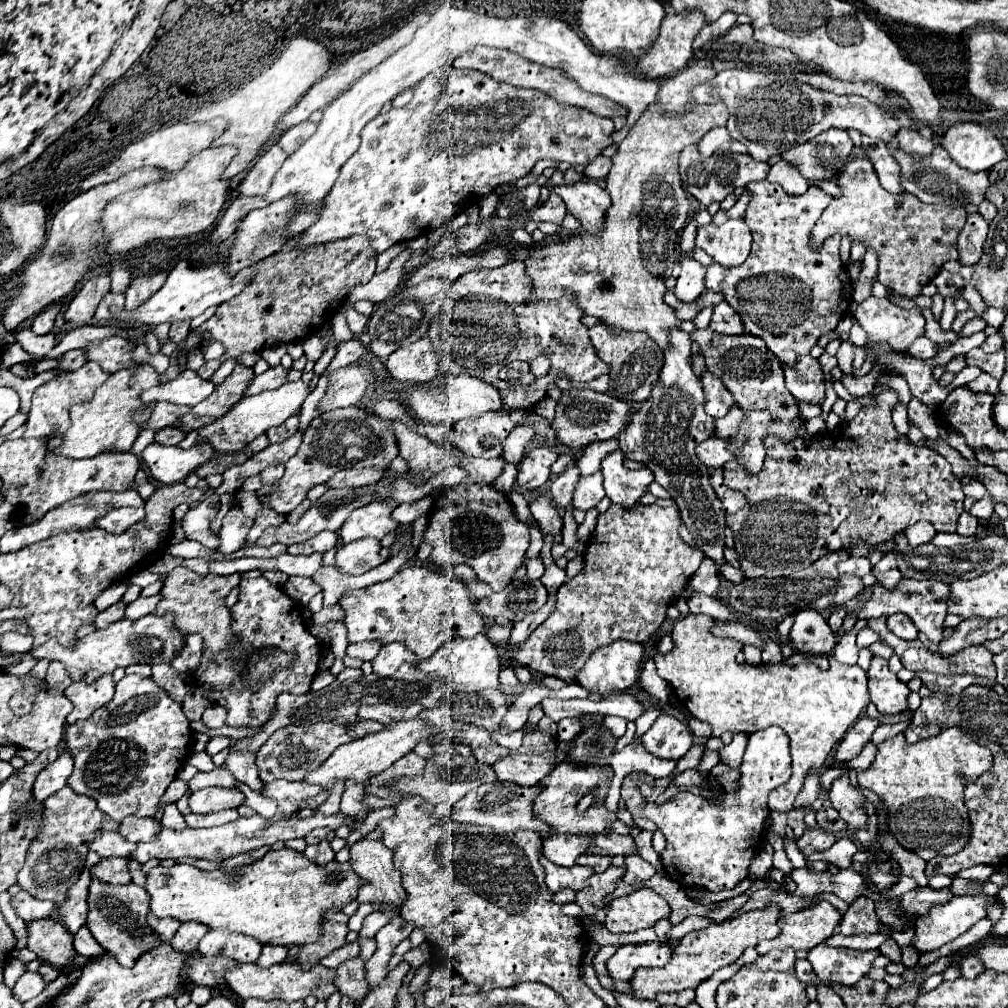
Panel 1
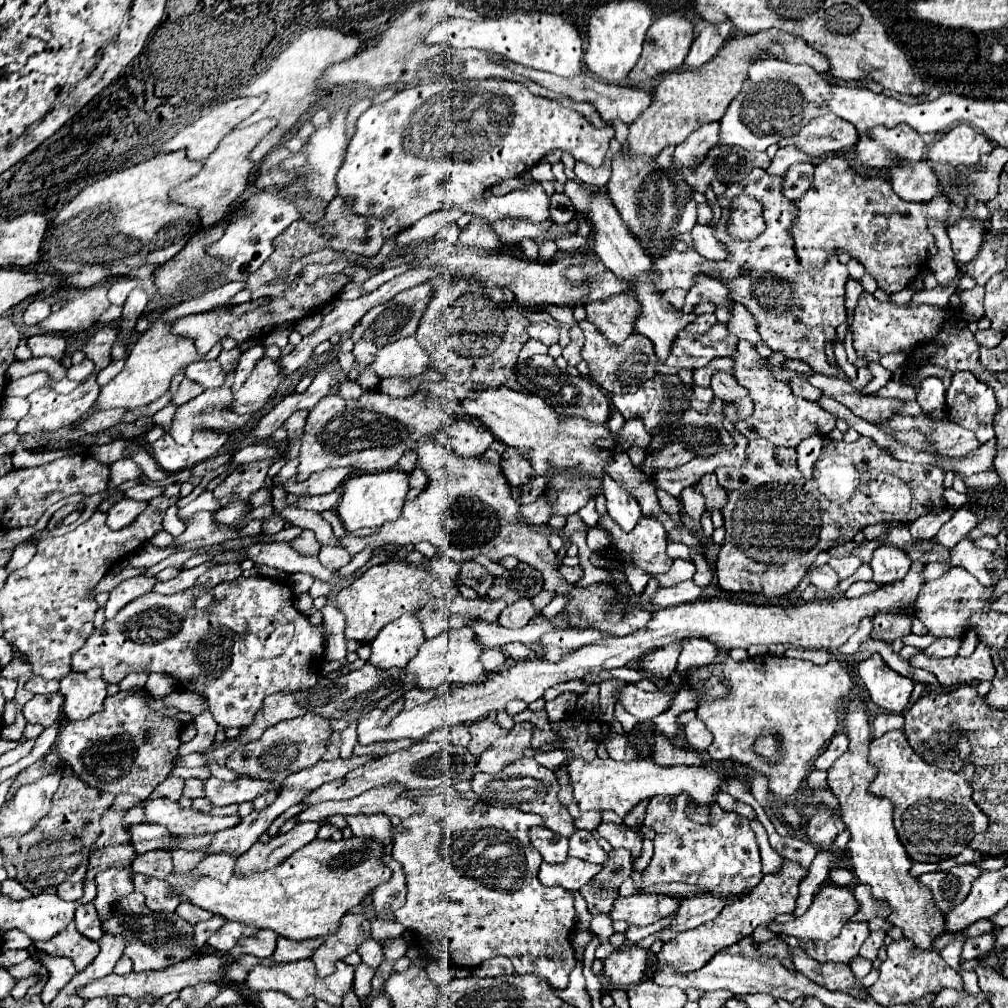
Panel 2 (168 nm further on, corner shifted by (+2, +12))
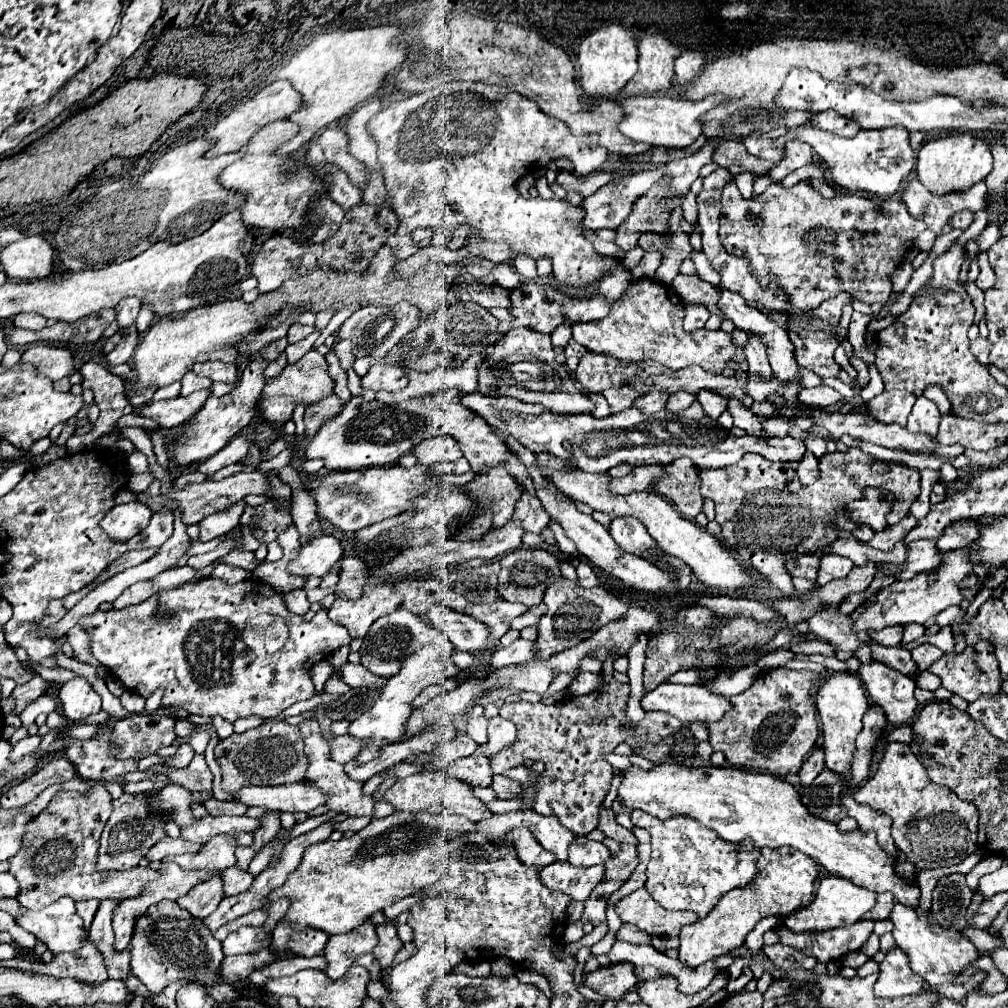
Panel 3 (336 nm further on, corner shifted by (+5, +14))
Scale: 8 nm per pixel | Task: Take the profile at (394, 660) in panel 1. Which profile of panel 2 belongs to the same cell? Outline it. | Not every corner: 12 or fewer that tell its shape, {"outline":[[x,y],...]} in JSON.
{"outline":[[402,615],[370,643],[370,663],[406,667],[424,643],[416,615]]}

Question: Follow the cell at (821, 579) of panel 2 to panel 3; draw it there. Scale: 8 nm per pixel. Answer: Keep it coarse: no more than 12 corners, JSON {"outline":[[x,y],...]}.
{"outline":[[801,555],[789,565],[793,577],[815,581],[819,569],[817,555]]}

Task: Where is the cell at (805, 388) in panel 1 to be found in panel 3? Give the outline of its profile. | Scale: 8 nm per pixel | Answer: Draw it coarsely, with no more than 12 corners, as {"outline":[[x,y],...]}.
{"outline":[[827,387],[803,389],[799,401],[805,407],[825,409],[843,401]]}

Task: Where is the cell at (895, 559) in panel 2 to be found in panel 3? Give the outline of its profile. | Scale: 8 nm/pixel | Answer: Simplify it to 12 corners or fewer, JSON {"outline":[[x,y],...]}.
{"outline":[[937,541],[907,545],[907,561],[897,579],[913,579],[917,573],[941,563]]}

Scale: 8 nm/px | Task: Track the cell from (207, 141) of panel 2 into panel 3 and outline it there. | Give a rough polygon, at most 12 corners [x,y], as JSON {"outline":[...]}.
{"outline":[[289,81],[271,83],[205,137],[205,157],[239,151],[269,121],[303,107]]}

